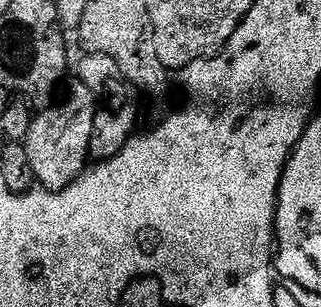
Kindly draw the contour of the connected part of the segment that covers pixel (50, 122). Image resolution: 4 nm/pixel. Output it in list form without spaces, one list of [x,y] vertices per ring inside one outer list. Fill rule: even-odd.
[[[73,81],[63,91],[34,114],[31,129],[23,141],[36,182],[44,190],[52,192],[67,189],[85,172],[90,162],[89,146],[98,108],[98,104],[93,103],[94,92],[79,81]]]

